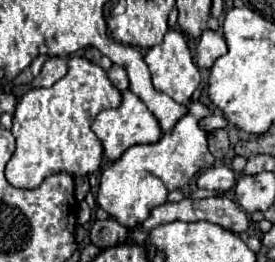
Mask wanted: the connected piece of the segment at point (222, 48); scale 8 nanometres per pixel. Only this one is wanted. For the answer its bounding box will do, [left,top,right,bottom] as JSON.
[196,29,228,69]

